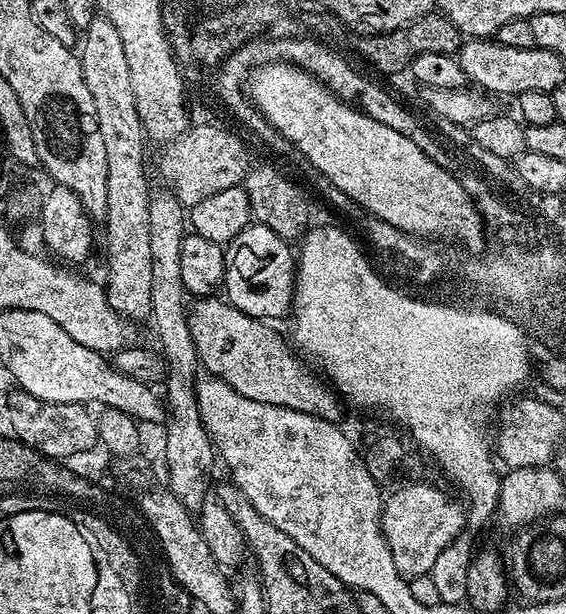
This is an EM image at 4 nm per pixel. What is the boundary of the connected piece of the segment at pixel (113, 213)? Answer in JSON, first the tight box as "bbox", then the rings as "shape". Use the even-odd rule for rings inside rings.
{"bbox":[78,16,150,320],"shape":[[[96,16],[90,25],[83,27],[78,57],[86,88],[90,88],[90,96],[94,96],[98,128],[106,143],[108,303],[125,320],[144,320],[150,312],[150,189],[144,176],[146,138],[142,133],[138,108],[134,104],[134,88],[130,88],[130,64],[126,64],[122,36],[118,36],[118,30],[110,24],[110,20]]]}

